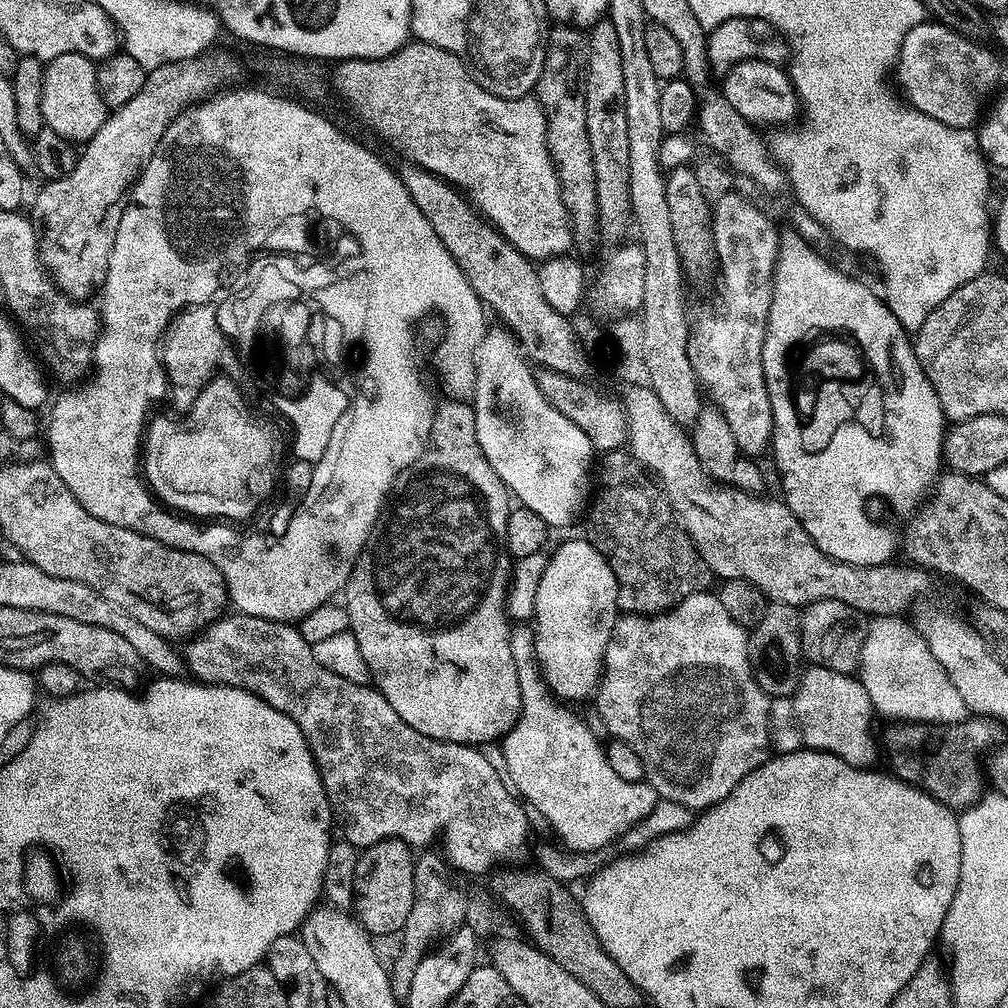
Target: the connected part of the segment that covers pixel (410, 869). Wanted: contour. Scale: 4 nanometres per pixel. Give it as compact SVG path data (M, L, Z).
M383 840L359 853L352 872L352 896L356 899L354 915L369 936L395 937L403 930L414 897L414 853L401 840Z

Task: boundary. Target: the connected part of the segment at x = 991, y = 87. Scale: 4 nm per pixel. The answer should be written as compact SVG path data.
M939 22L919 24L904 40L902 55L898 61L898 76L900 72L900 80L904 83L903 95L910 101L912 107L946 126L972 128L981 119L990 97L997 91L996 83L1000 80L1000 64L996 61L997 53L993 52L983 48L975 39L956 31L955 28L948 28Z

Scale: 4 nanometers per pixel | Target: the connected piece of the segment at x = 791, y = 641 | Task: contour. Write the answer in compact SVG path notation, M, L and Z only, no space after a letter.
M769 603L762 622L751 629L748 638L748 657L752 673L760 689L770 698L788 698L795 693L802 675L802 634L800 633L800 612L795 604Z

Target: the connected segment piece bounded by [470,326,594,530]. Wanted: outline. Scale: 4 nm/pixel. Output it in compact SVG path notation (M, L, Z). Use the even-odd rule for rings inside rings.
M499 326L500 328L489 327L484 333L482 342L478 346L478 350L474 350L474 370L476 371L476 389L470 396L471 403L476 409L476 433L478 434L478 446L482 446L482 454L486 458L486 462L490 462L490 466L494 466L494 470L498 474L498 478L502 478L502 482L508 487L509 493L513 497L516 496L521 505L530 510L534 510L534 514L538 514L538 518L542 518L542 522L548 525L549 529L568 528L580 515L585 515L586 509L590 504L590 491L588 492L588 471L594 468L594 449L590 438L586 438L586 434L582 434L582 430L578 430L578 426L574 426L574 422L570 422L570 418L566 418L566 414L558 414L558 410L554 410L554 406L550 406L550 402L546 402L546 398L542 398L542 390L538 390L538 382L533 365L527 356L524 355L514 333L507 326Z

